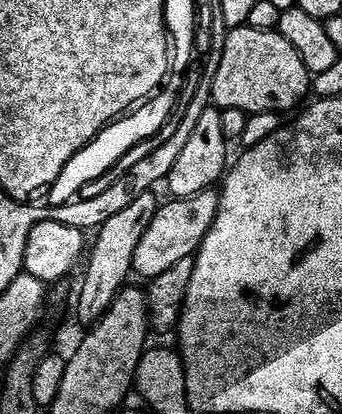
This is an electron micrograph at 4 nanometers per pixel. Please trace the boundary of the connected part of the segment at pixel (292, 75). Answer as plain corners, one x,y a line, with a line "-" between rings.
249,24
238,25
236,29
227,29
225,35
227,38
223,41
223,46
218,46
217,51
221,55
221,63
217,63
217,75
213,75
211,80
211,99
210,104
214,108
222,111
225,109
236,109
237,111
245,111
248,115
252,113
277,113
286,114
286,109
291,109
306,93
309,93
309,74
305,63
301,63
301,55
297,55
297,50
289,44
289,39
282,37
275,29
254,29

